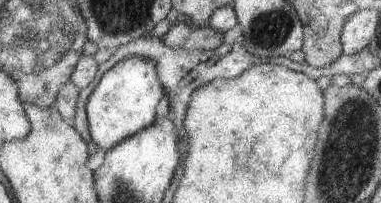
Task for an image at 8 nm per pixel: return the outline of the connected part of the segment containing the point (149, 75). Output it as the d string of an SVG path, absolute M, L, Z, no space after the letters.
M131 55L108 67L108 71L100 78L89 97L87 105L91 134L96 145L108 151L156 122L156 107L158 101L164 99L164 95L167 95L165 85L154 60Z

